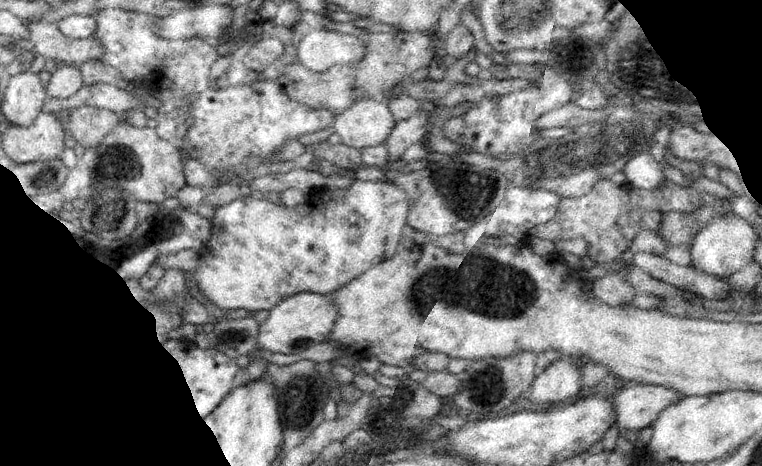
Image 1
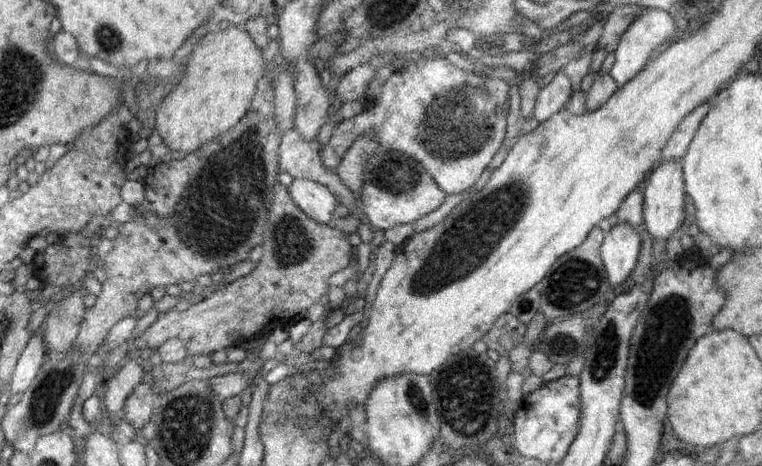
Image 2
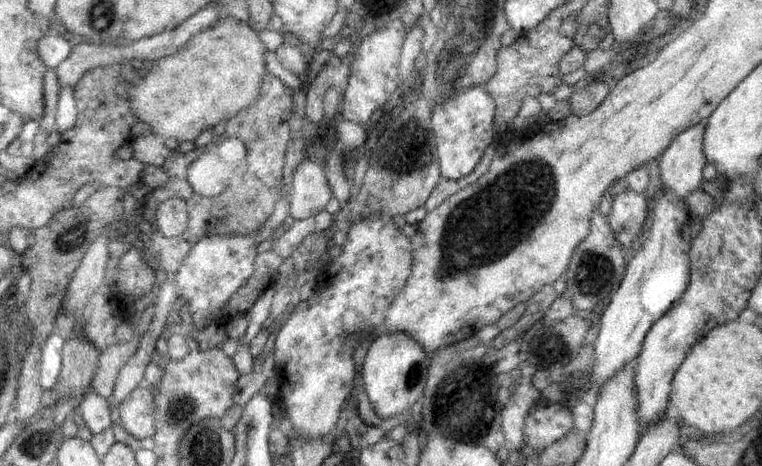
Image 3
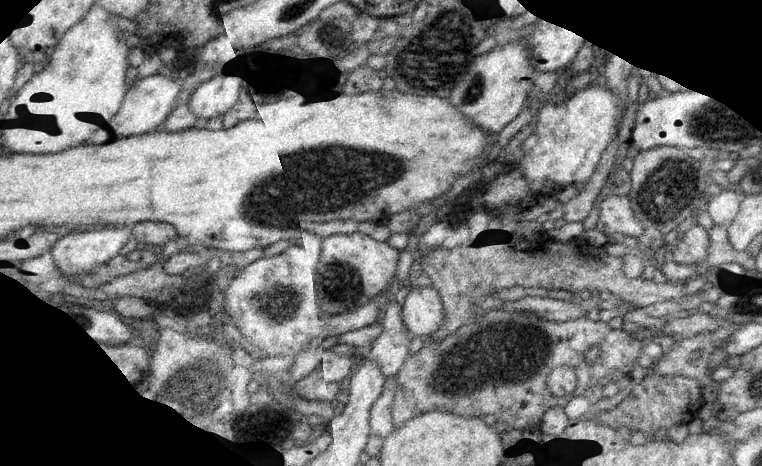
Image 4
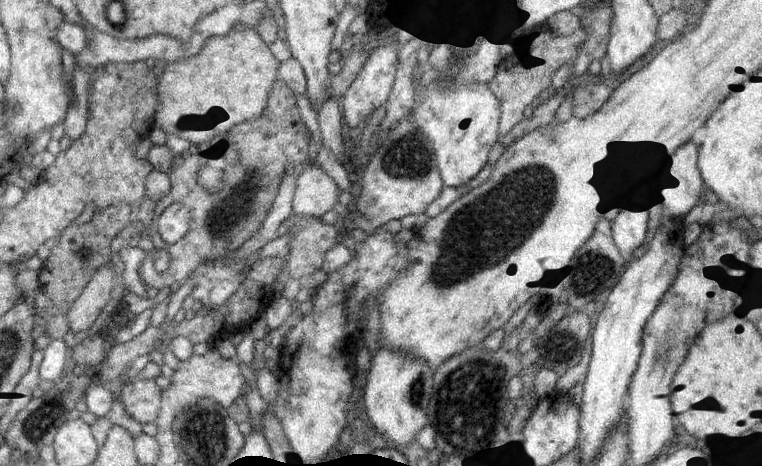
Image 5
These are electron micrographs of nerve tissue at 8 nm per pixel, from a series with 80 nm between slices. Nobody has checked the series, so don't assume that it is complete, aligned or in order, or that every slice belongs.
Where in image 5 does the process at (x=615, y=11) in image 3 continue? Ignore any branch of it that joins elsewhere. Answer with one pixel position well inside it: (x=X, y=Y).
(x=634, y=30)

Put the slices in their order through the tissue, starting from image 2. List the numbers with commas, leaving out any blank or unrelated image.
2, 4, 5, 3, 1

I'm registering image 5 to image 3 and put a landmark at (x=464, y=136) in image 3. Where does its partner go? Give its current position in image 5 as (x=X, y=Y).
(x=467, y=143)

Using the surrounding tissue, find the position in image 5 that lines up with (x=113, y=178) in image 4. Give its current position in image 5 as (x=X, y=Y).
(x=656, y=118)

